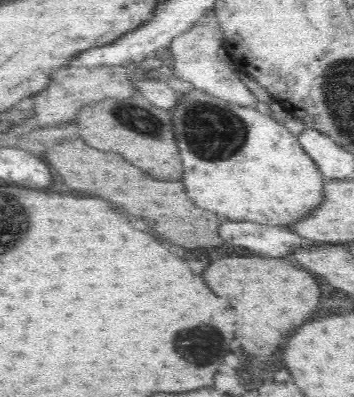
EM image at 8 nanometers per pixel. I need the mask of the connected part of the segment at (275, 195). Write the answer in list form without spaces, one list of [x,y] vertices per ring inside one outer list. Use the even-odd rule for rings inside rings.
[[[194,88],[182,93],[177,104],[168,110],[183,162],[183,186],[197,206],[223,214],[231,220],[283,226],[301,220],[324,201],[323,174],[316,162],[303,150],[298,137],[269,115],[253,107],[231,104]]]

